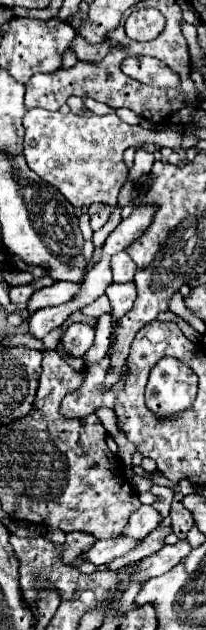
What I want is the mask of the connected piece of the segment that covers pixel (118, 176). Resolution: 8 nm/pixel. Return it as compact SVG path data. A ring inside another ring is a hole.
M28 109L24 115L24 129L24 157L28 167L54 185L76 209L86 209L92 203L116 205L118 191L128 177L128 167L122 159L128 147L154 143L180 151L184 139L184 135L174 129L150 131L140 125L128 125L120 121L116 113L78 117L74 113L64 115L60 111Z

